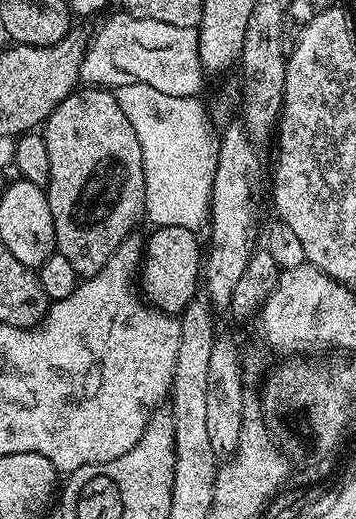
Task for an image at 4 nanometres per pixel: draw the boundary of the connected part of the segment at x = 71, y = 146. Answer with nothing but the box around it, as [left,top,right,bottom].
[41,87,145,279]

